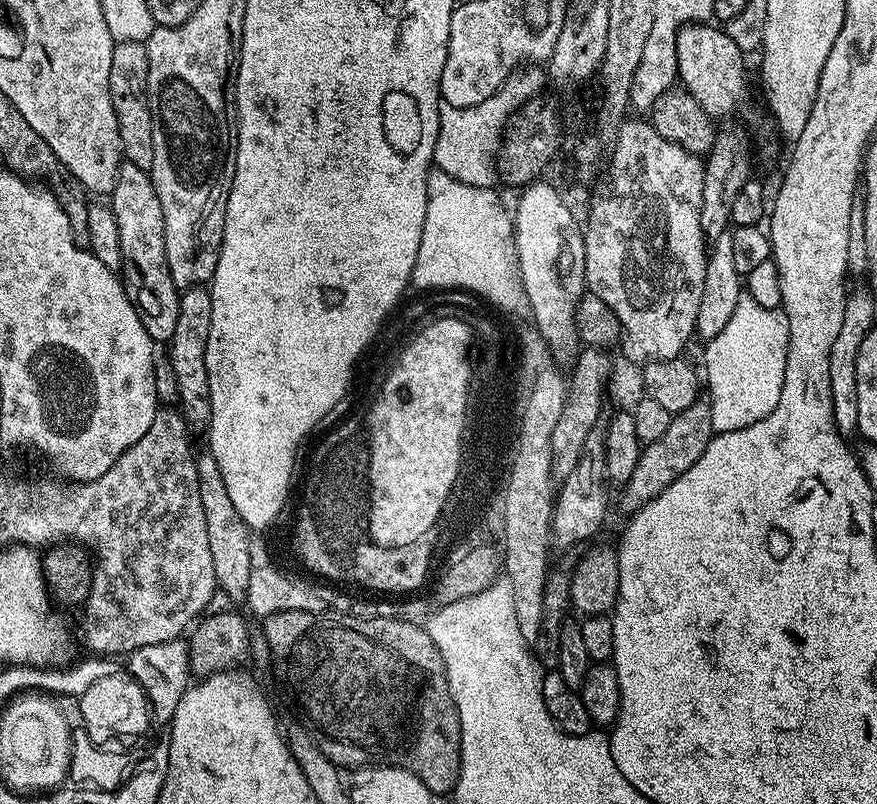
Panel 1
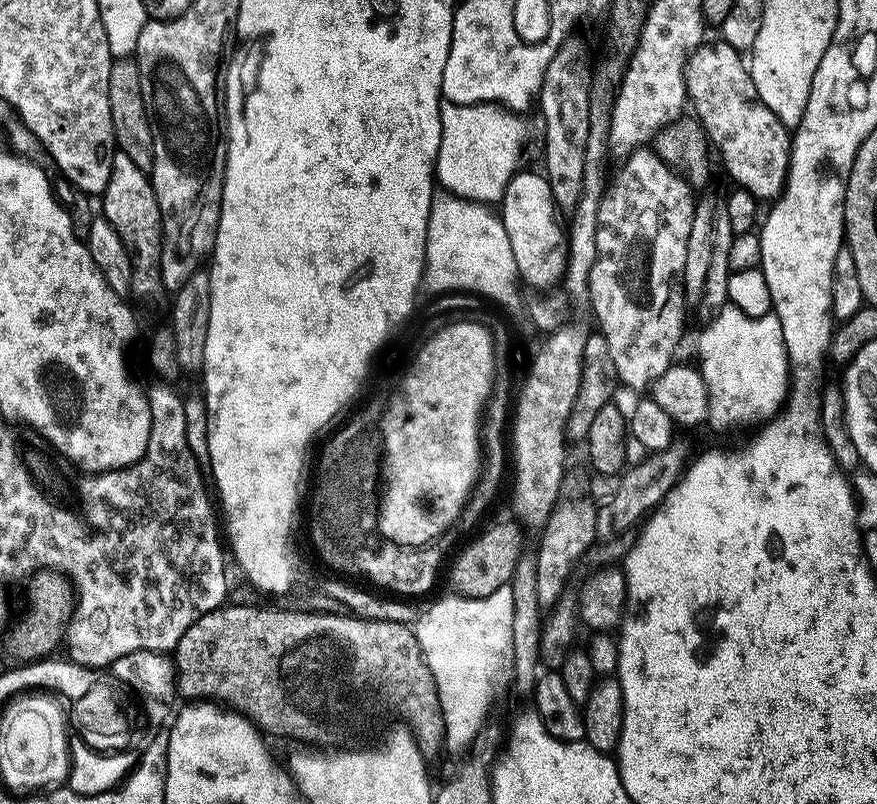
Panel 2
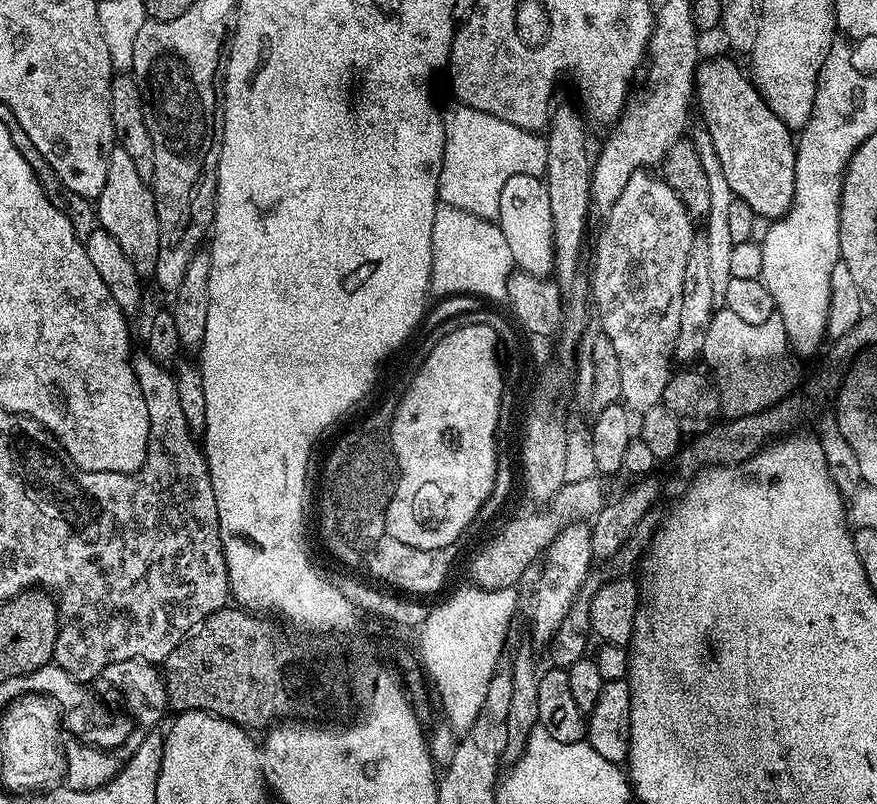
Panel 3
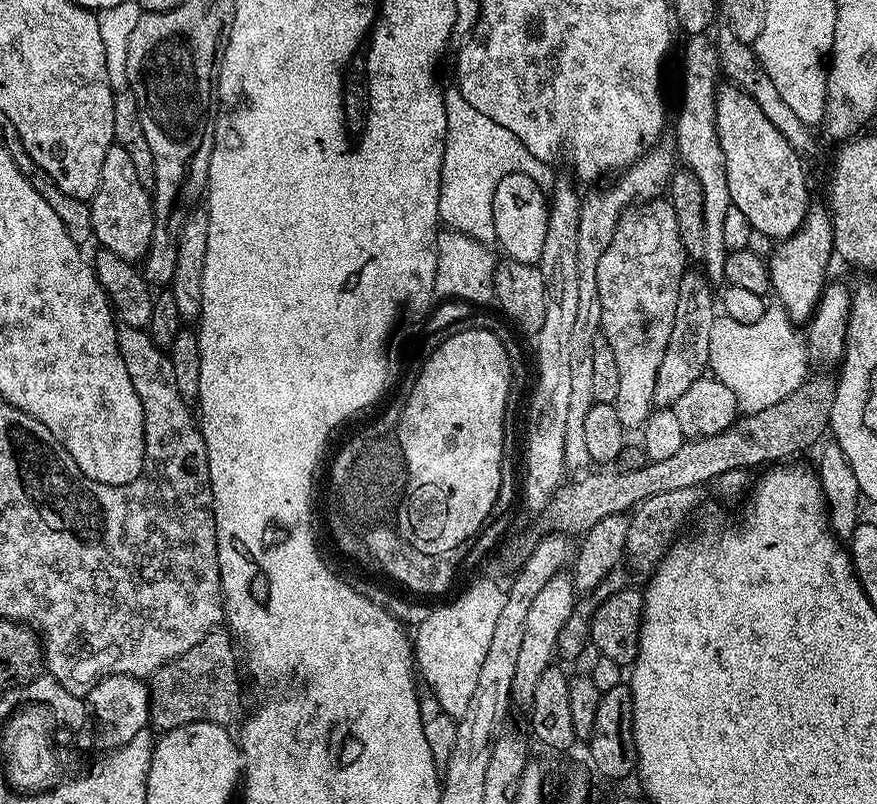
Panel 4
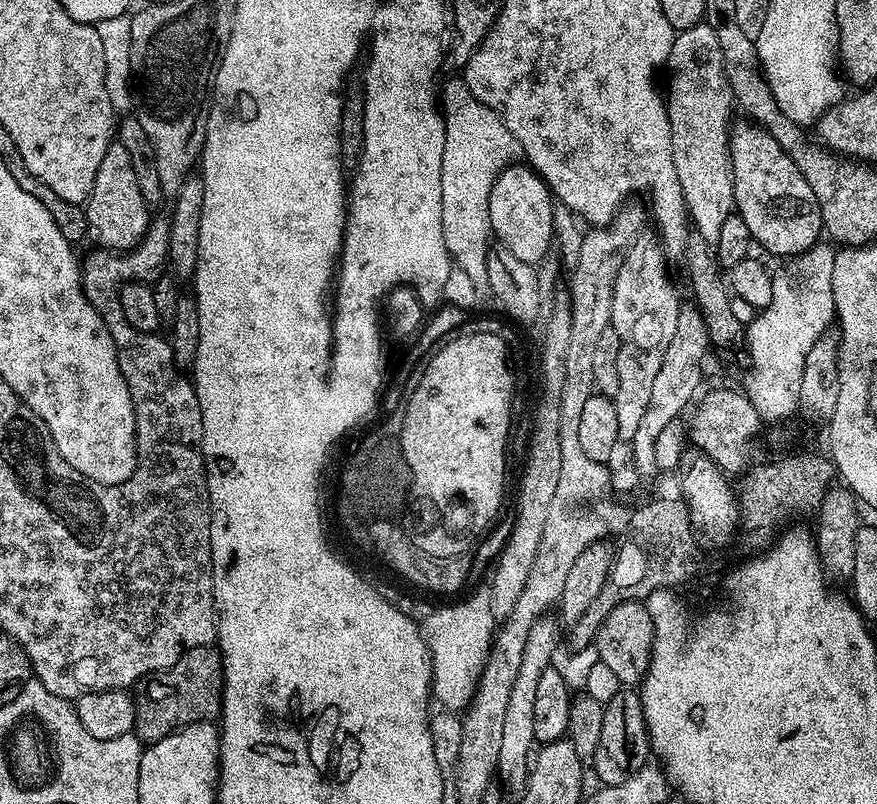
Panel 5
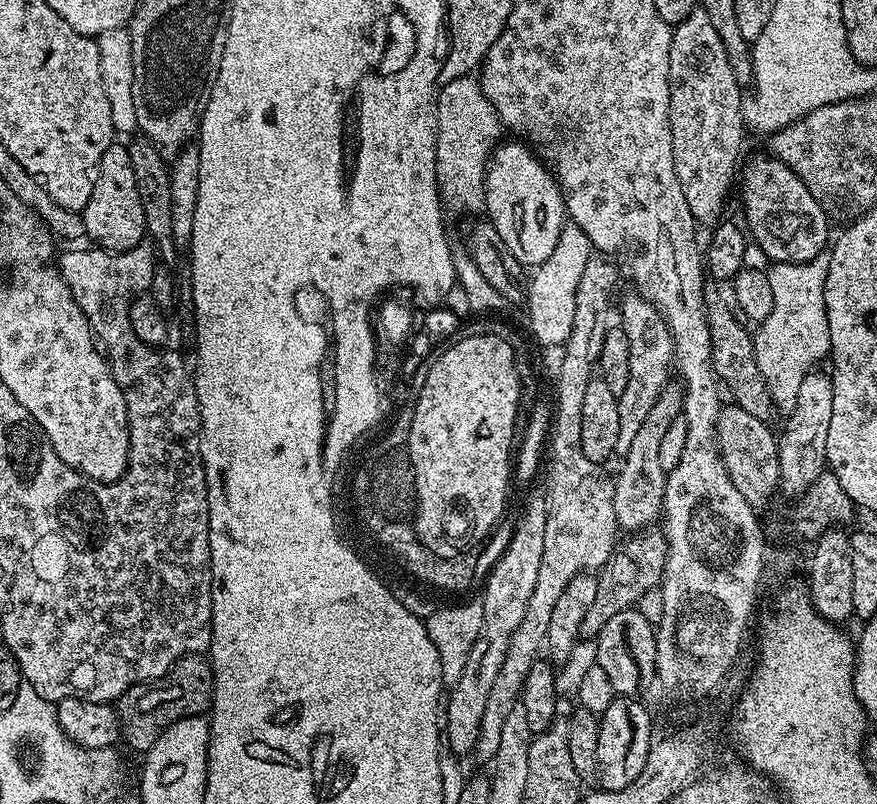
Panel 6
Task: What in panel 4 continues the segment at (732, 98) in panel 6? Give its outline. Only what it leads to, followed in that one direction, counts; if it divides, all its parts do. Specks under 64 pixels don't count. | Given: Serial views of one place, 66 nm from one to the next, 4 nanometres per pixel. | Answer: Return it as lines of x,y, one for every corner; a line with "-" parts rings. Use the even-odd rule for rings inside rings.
707,35
693,36
687,42
689,44
684,48
684,57
680,60
680,109
676,112
674,148
678,153
679,163
681,160
684,163
681,165
686,166
687,171
698,178
698,186
702,186
702,210
706,226
702,268
709,281
720,286
725,283
724,267
729,253
726,242
722,242
722,225
726,210
733,208
730,182
726,182
724,155
716,129
716,89
718,77
721,75
720,53

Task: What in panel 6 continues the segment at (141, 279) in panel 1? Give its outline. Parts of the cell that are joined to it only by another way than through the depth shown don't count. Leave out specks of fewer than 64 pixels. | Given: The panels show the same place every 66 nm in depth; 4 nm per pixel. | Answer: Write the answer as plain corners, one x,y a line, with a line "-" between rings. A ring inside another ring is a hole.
113,142
106,154
102,154
92,178
90,202
86,202
82,215
85,237
97,248
125,252
145,243
142,198
138,194
138,182
134,182
134,162
130,162
127,143

